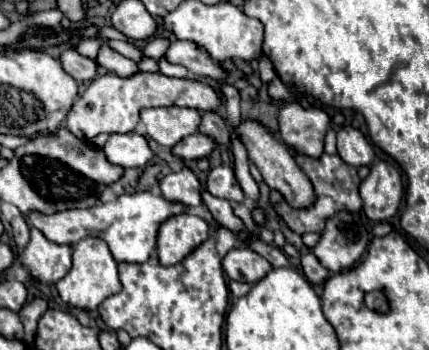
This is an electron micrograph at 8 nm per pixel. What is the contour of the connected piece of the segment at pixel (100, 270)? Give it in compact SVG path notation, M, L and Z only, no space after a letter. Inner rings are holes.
M100 237L82 239L78 245L74 245L72 263L74 265L68 271L68 275L56 283L56 289L58 289L64 303L68 303L72 307L94 311L104 299L108 299L110 295L116 295L120 291L122 283L118 279L118 263L112 257L104 239L100 239Z

